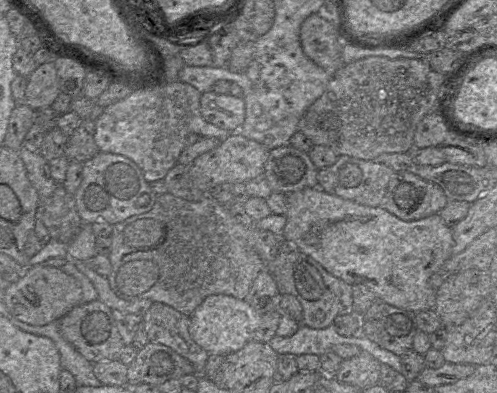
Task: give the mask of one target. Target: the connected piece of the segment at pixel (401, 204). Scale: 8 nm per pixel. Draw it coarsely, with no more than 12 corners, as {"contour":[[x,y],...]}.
{"contour":[[399,171],[381,207],[401,220],[439,214],[438,184]]}

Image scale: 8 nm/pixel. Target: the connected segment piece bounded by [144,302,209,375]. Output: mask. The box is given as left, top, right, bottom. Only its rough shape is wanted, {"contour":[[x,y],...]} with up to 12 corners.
{"contour":[[153,302],[144,315],[150,342],[186,358],[202,375],[209,354],[189,333],[190,318]]}

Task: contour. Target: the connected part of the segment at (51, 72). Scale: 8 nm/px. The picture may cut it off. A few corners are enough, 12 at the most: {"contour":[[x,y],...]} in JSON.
{"contour":[[54,62],[27,77],[24,103],[50,107],[59,93]]}

